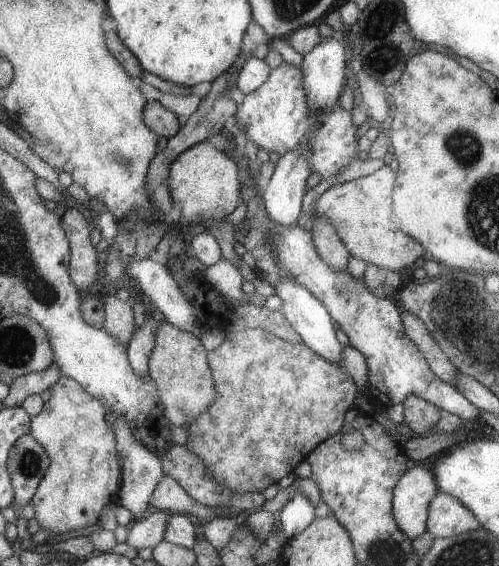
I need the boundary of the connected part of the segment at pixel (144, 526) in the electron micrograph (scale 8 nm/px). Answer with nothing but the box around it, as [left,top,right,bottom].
[126,510,170,550]

